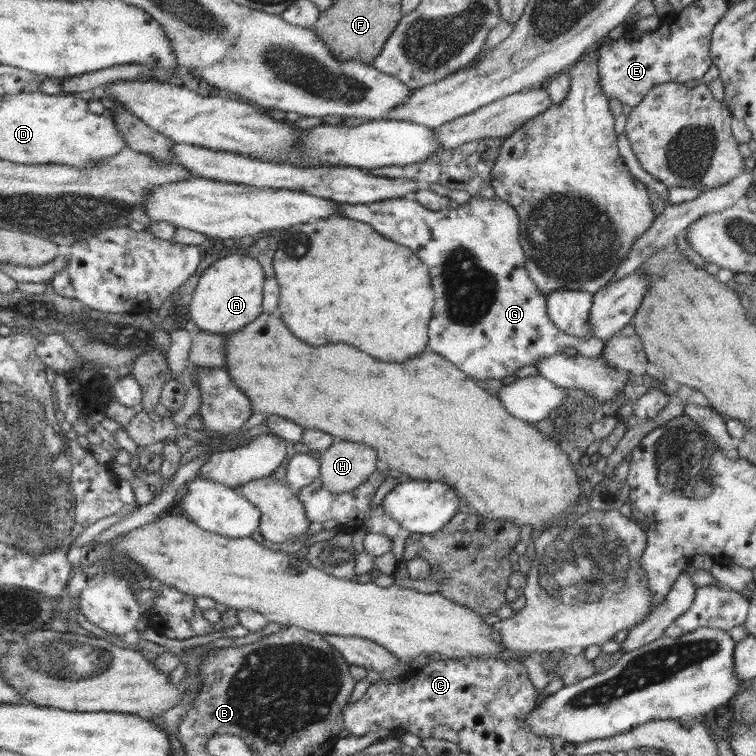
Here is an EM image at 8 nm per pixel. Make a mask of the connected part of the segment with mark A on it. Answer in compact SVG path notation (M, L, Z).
M235 254L214 262L203 273L194 292L191 315L197 331L225 335L243 330L264 313L265 271L260 262L251 256Z

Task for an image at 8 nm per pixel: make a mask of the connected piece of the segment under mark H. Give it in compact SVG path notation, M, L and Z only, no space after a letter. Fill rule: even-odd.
M338 440L320 460L320 478L334 493L355 490L376 473L381 461L371 446Z

